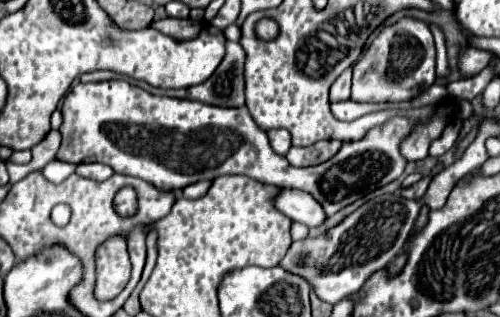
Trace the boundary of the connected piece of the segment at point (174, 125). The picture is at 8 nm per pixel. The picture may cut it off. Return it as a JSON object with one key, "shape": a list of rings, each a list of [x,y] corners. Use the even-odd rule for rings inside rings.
{"shape":[[[106,80],[106,82],[92,82],[82,84],[78,82],[62,104],[64,122],[60,126],[62,132],[62,146],[56,158],[84,164],[84,162],[102,162],[114,168],[118,174],[138,176],[142,180],[152,182],[162,190],[182,190],[188,184],[200,180],[214,180],[224,174],[244,174],[264,184],[276,184],[282,188],[300,188],[310,192],[326,210],[328,216],[336,214],[338,210],[346,208],[348,204],[356,202],[358,198],[366,196],[368,192],[390,184],[392,180],[400,178],[404,172],[406,160],[400,156],[398,144],[410,132],[410,122],[406,118],[394,118],[380,128],[372,128],[362,140],[342,144],[340,152],[324,164],[308,166],[308,168],[294,168],[286,162],[284,156],[276,154],[268,142],[264,130],[260,130],[248,108],[218,108],[194,100],[178,100],[168,96],[154,96],[146,90],[128,84],[126,80]]]}

